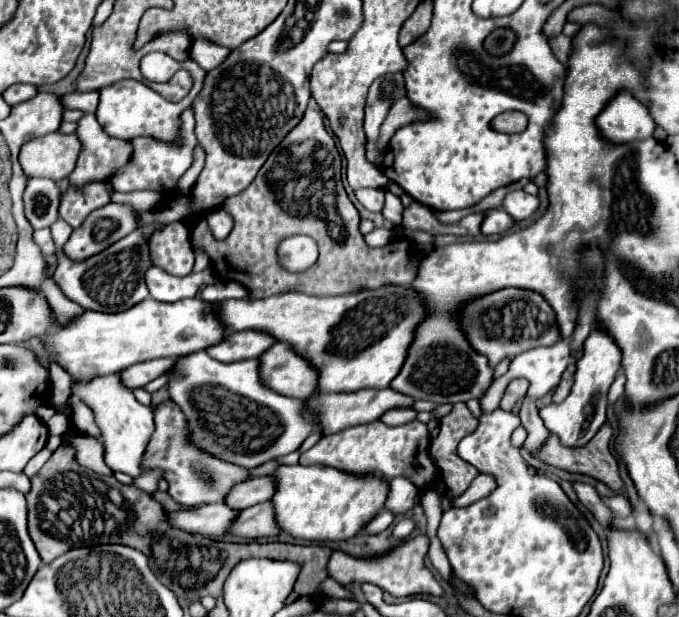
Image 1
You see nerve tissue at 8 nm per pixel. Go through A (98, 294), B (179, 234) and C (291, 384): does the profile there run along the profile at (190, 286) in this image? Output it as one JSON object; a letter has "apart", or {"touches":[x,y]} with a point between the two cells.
{"A":{"touches":[145,281]},"B":{"touches":[169,273]},"C":"apart"}

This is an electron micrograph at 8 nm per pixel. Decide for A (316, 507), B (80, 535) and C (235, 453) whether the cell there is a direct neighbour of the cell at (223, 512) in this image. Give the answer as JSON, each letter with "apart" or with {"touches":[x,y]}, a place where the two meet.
{"A":"apart","B":{"touches":[186,530]},"C":"apart"}

